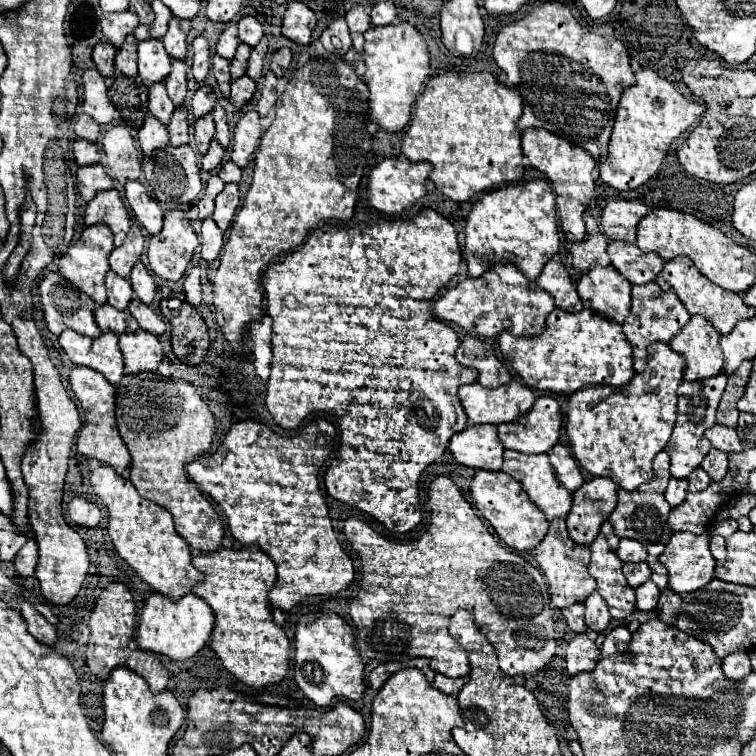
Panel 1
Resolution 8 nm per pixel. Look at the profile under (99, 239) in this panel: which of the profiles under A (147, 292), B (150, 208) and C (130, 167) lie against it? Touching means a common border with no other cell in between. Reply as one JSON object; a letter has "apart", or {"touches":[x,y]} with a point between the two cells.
{"A":"apart","B":"apart","C":"apart"}

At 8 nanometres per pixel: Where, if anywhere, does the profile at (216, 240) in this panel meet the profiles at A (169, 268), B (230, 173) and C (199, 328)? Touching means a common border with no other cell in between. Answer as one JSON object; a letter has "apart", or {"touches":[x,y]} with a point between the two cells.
{"A":{"touches":[197,237]},"B":"apart","C":"apart"}

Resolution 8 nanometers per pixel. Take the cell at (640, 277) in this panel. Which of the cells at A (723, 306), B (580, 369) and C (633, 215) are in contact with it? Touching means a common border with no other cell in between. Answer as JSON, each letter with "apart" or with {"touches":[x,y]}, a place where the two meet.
{"A":{"touches":[660,270]},"B":"apart","C":{"touches":[623,240]}}

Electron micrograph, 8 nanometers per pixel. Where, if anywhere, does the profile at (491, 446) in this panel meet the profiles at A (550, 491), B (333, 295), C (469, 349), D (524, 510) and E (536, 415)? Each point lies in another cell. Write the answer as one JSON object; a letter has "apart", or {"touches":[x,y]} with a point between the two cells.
{"A":{"touches":[503,459]},"B":{"touches":[456,432]},"C":"apart","D":{"touches":[489,469]},"E":{"touches":[499,438]}}

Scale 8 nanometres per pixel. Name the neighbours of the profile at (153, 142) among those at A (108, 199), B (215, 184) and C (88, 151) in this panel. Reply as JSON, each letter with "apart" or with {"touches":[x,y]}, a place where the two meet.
{"A":"apart","B":"apart","C":"apart"}

